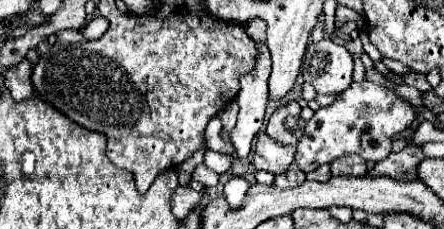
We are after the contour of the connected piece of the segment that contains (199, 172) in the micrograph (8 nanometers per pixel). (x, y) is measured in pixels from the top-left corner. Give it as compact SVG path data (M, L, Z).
M199 164L199 166L195 168L195 172L193 172L193 180L197 180L197 182L201 182L203 186L211 188L211 186L217 186L219 174L213 172L213 170L209 170L205 164Z

